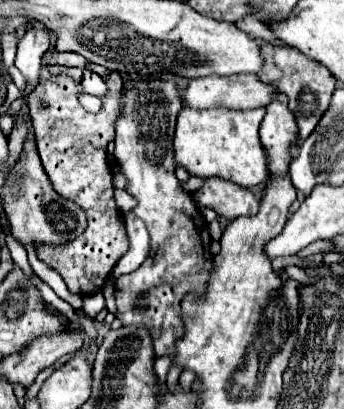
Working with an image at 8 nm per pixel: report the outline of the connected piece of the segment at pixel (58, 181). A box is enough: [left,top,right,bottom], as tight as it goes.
[27,72,129,296]

